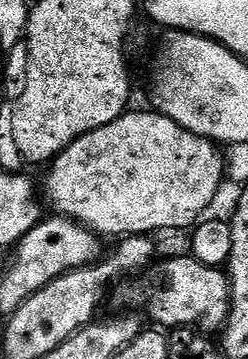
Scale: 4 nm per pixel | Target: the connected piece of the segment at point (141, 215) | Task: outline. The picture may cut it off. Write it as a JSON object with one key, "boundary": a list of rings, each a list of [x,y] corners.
{"boundary":[[[148,108],[134,110],[74,140],[51,160],[44,186],[42,182],[43,197],[44,194],[48,197],[49,204],[56,209],[53,211],[59,217],[73,218],[87,230],[93,230],[101,236],[152,236],[155,230],[187,231],[209,213],[207,210],[211,208],[220,185],[225,185],[225,155],[217,143],[174,124],[174,120],[164,114]]]}

